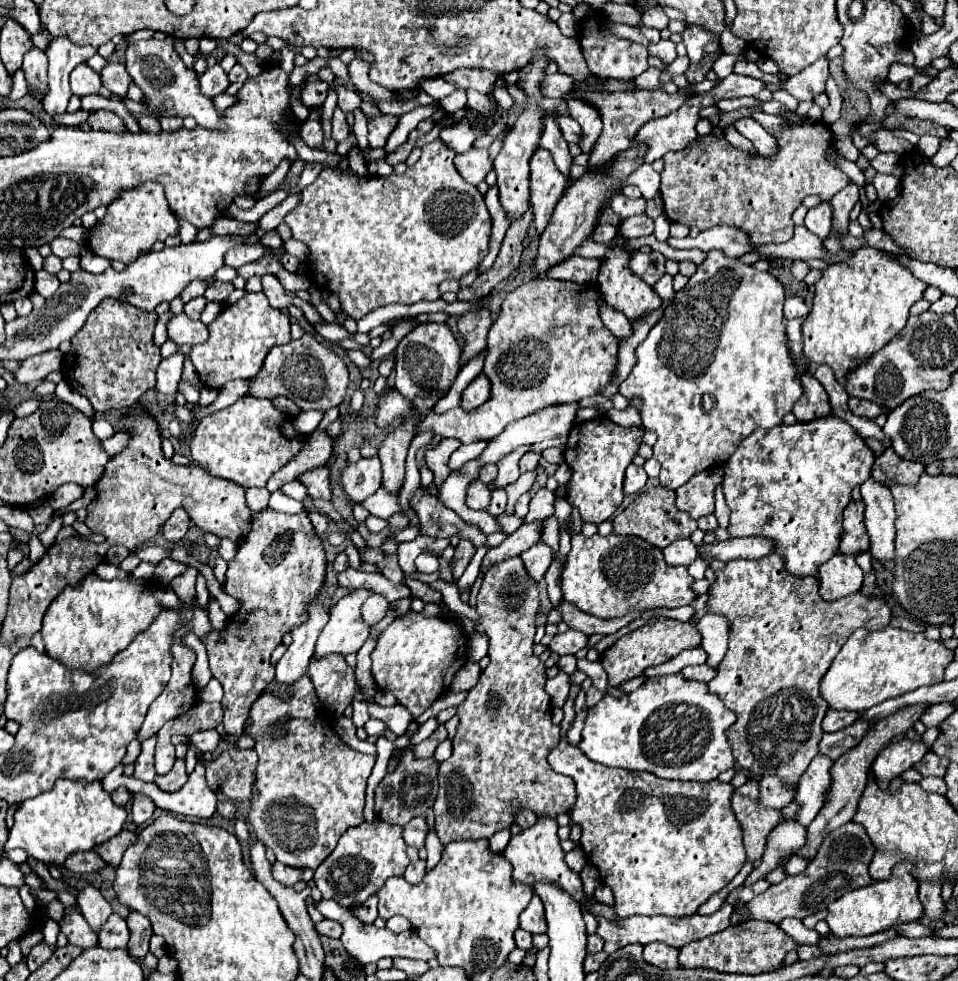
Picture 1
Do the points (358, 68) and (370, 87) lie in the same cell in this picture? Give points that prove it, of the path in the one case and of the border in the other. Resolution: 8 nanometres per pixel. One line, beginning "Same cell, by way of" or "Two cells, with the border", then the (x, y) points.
Same cell, by way of (359, 79)

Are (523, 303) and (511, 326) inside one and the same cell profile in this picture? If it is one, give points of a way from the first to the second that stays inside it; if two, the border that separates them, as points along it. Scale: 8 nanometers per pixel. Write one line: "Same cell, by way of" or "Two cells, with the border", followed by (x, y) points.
Same cell, by way of (524, 316)

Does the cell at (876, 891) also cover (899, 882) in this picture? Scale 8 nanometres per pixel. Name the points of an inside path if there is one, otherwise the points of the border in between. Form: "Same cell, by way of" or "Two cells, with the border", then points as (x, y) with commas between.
Same cell, by way of (887, 887)

